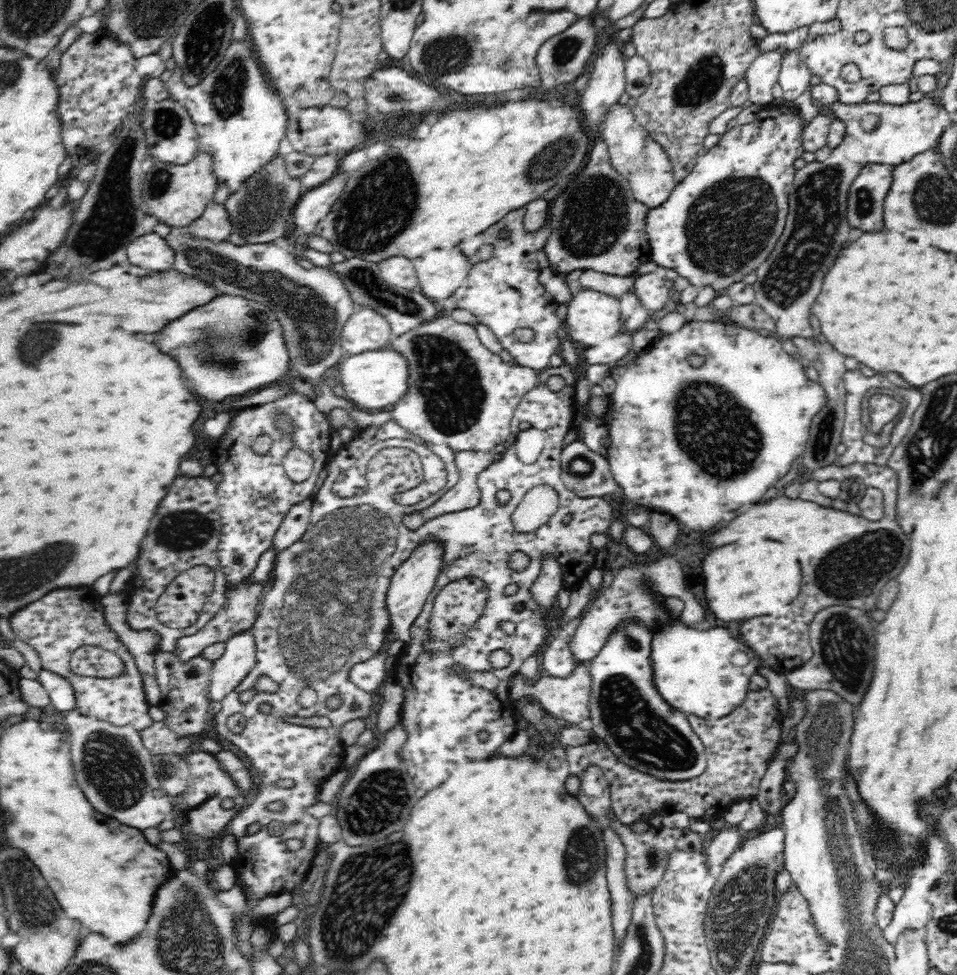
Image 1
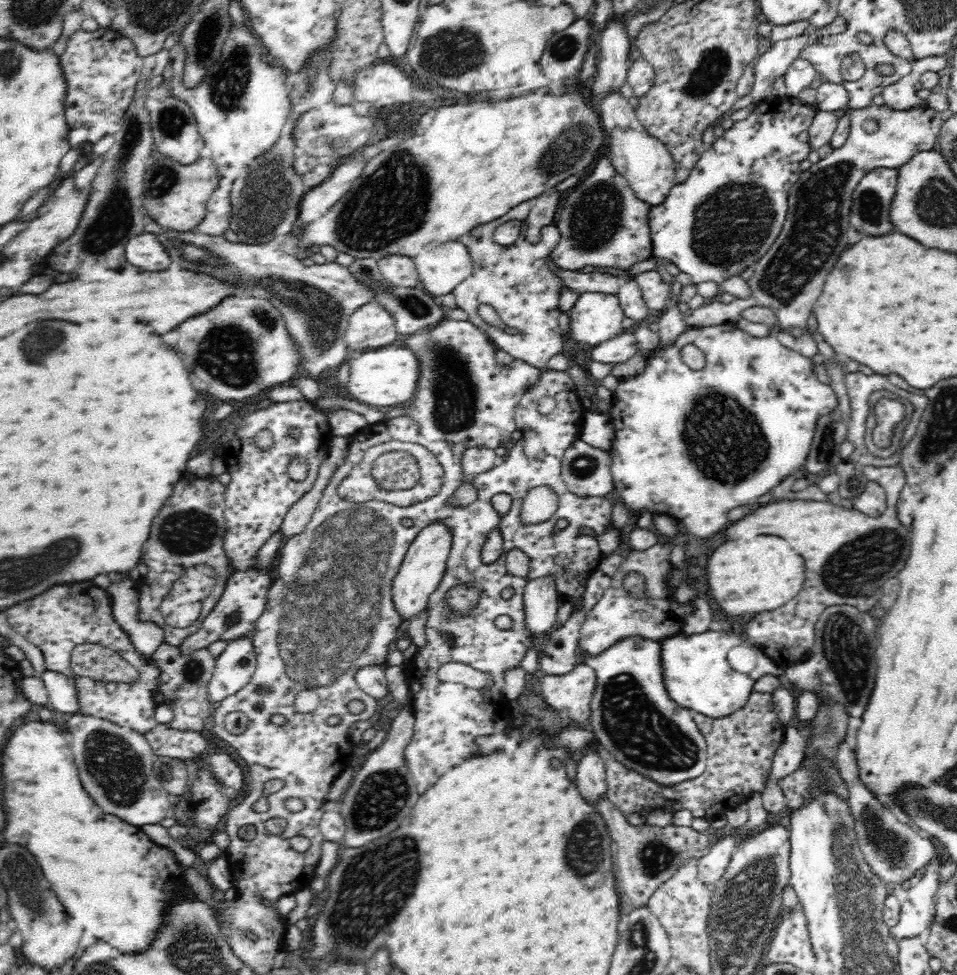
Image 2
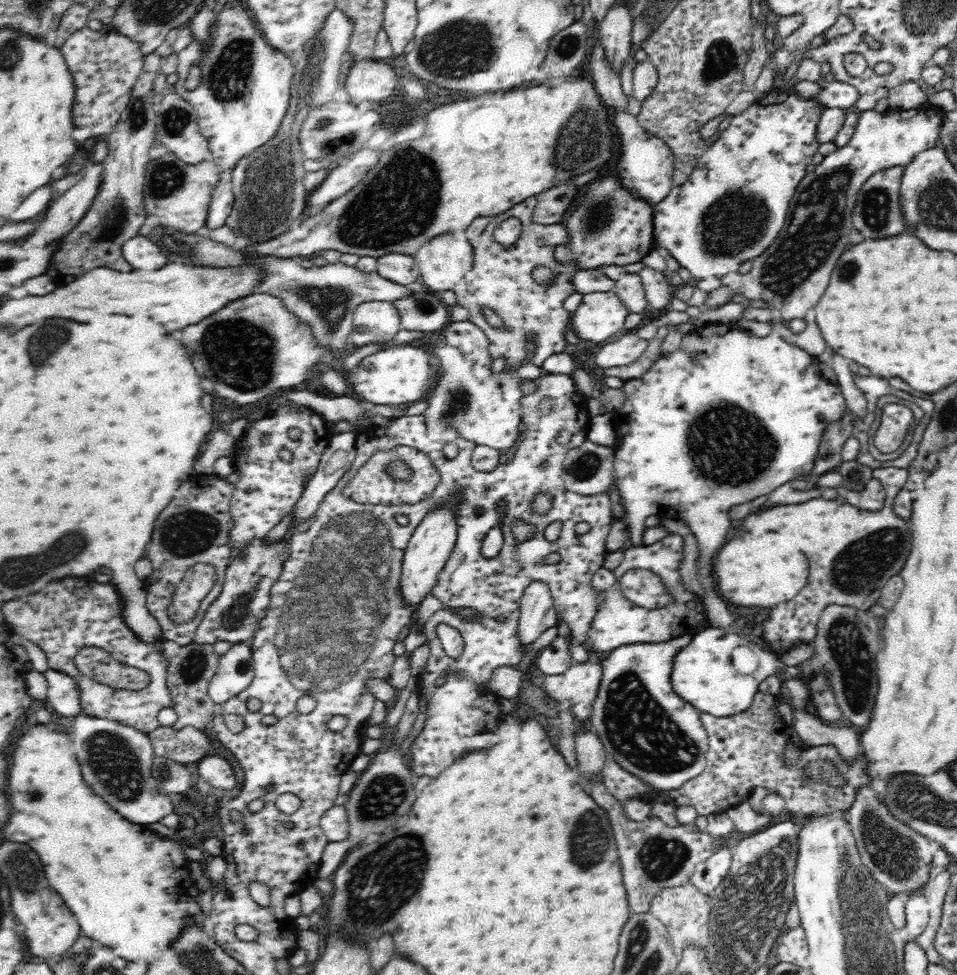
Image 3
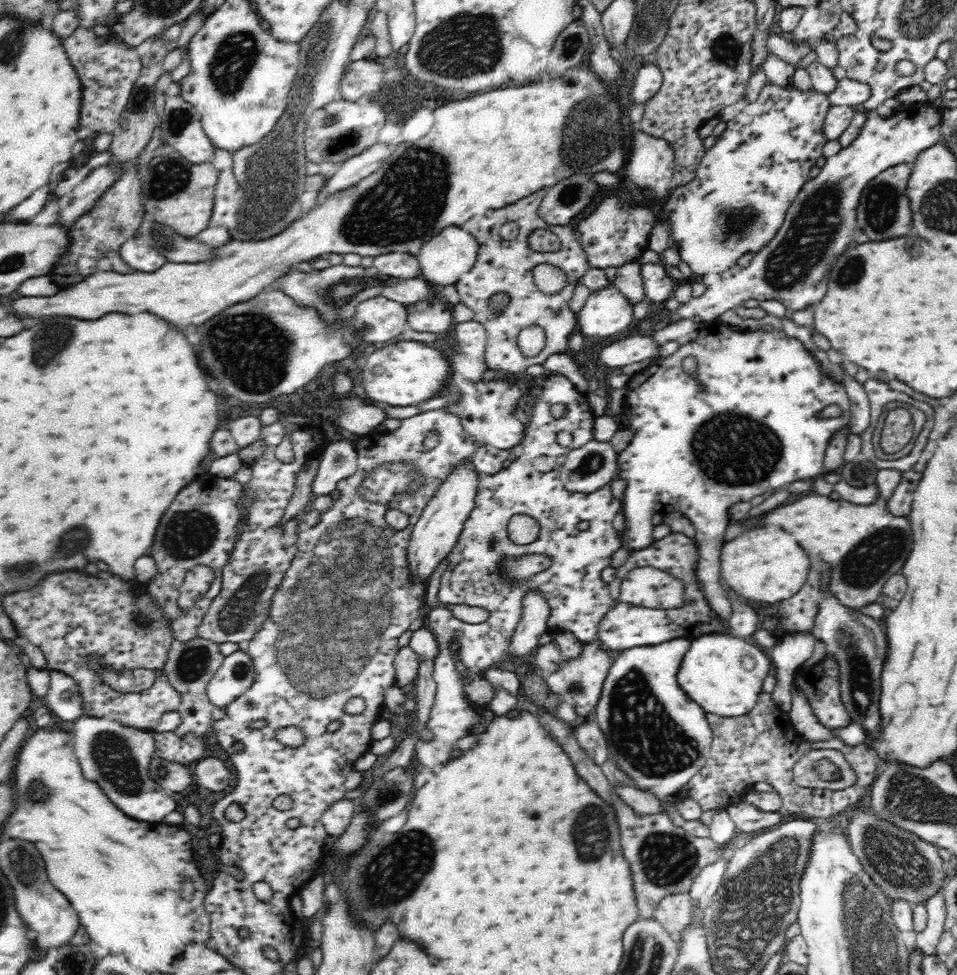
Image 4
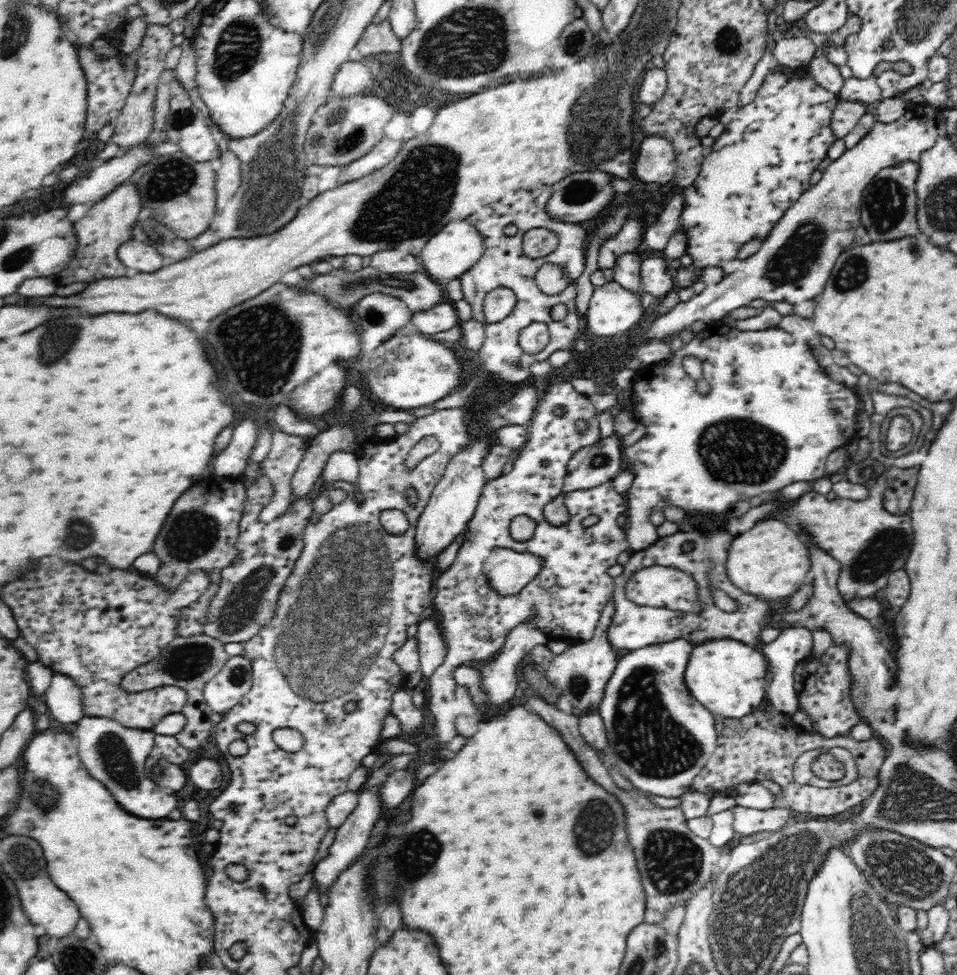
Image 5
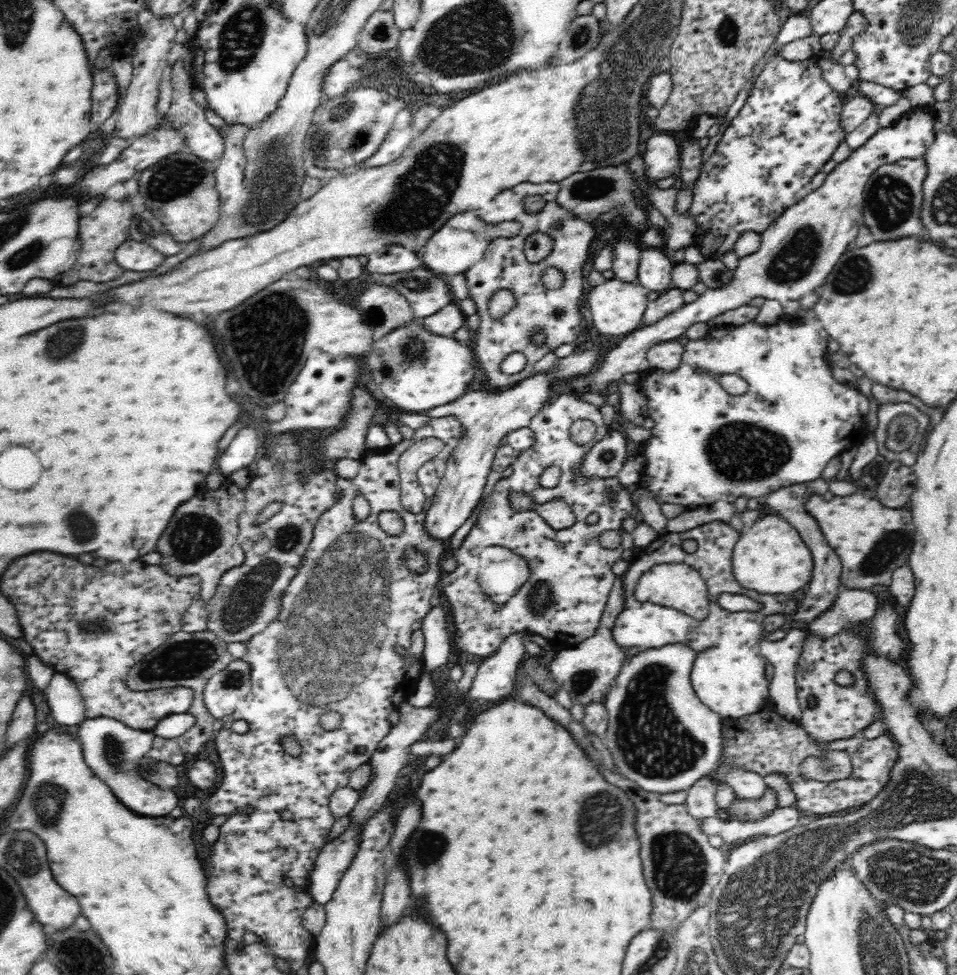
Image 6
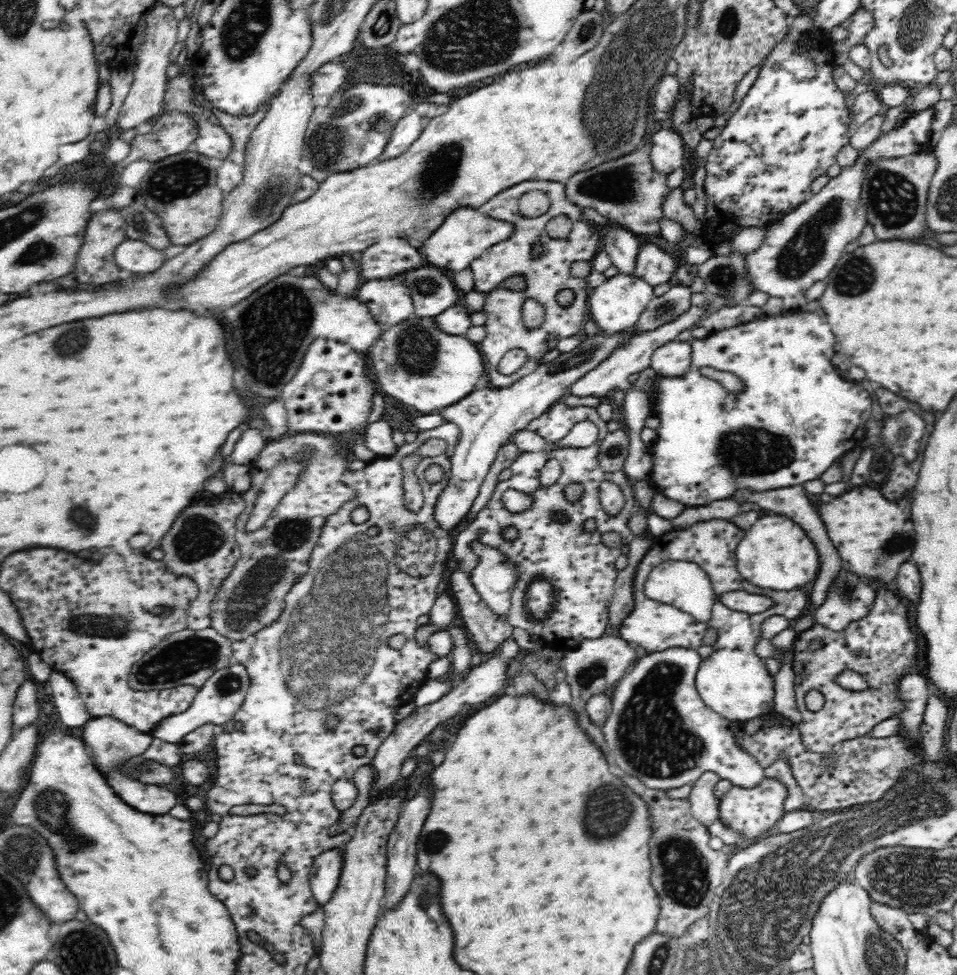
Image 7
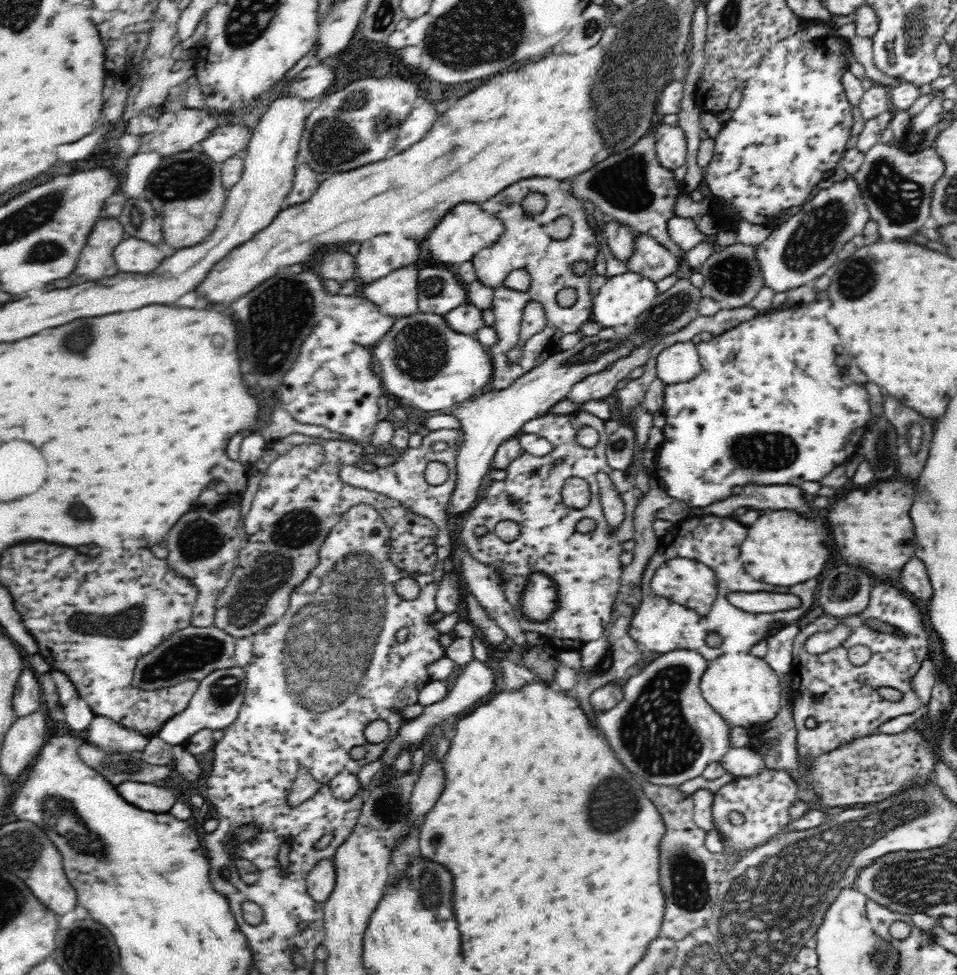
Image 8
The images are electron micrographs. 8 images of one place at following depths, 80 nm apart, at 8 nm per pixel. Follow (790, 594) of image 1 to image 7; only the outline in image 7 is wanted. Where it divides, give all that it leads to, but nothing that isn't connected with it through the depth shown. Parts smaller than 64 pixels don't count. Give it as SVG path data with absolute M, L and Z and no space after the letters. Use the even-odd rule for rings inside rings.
M764 516L760 518L750 530L746 530L746 536L738 544L735 550L736 567L740 577L756 587L770 591L791 591L812 583L818 572L818 552L810 538L802 532L800 526L796 526L790 518L784 516Z

